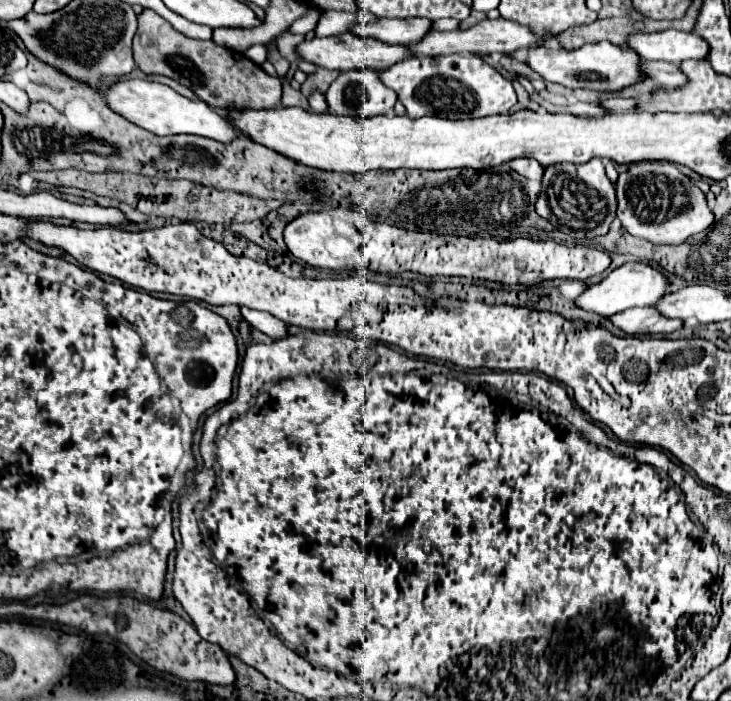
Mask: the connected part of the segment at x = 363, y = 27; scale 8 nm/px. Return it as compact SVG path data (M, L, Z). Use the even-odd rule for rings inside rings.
M382 18L380 22L374 22L372 26L358 22L352 30L364 38L368 36L368 38L376 38L388 44L414 46L420 40L424 40L428 32L432 32L432 24L434 22L428 18L404 18L404 20Z

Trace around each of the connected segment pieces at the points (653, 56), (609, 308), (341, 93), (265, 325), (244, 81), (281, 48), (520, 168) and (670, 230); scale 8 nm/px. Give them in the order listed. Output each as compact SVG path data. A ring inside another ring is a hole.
M664 30L654 34L636 32L628 38L628 48L636 50L642 60L664 60L680 64L684 60L704 60L710 54L708 42L694 32Z
M628 262L628 264L612 270L598 284L588 286L580 296L574 298L574 306L580 308L580 310L586 310L586 312L600 314L600 316L612 316L612 314L622 312L626 308L652 306L666 292L666 284L668 284L666 278L656 268L652 268L644 262Z
M342 72L328 88L326 102L338 116L388 116L394 114L396 92L378 80L378 72Z
M240 308L240 310L242 310L242 316L250 322L250 326L264 332L266 336L270 336L274 340L280 340L280 338L288 336L286 324L280 318L276 318L268 312L256 312L256 310L250 310L250 308Z
M154 10L138 16L138 32L134 36L134 60L144 74L168 76L202 98L212 108L222 110L272 110L280 106L282 82L268 76L258 64L240 52L232 52L212 40L192 40L172 28Z
M282 32L278 36L278 52L286 58L286 60L292 60L292 56L296 56L296 48L298 44L304 42L304 36L292 36L288 32Z
M516 158L512 162L508 162L512 170L516 170L518 174L522 174L524 178L528 180L536 180L536 182L542 182L542 174L544 174L544 168L540 166L540 162L536 160L528 160L528 158Z
M638 162L618 176L616 184L618 218L636 238L652 244L682 244L690 236L714 224L714 214L706 204L704 192L668 162Z

